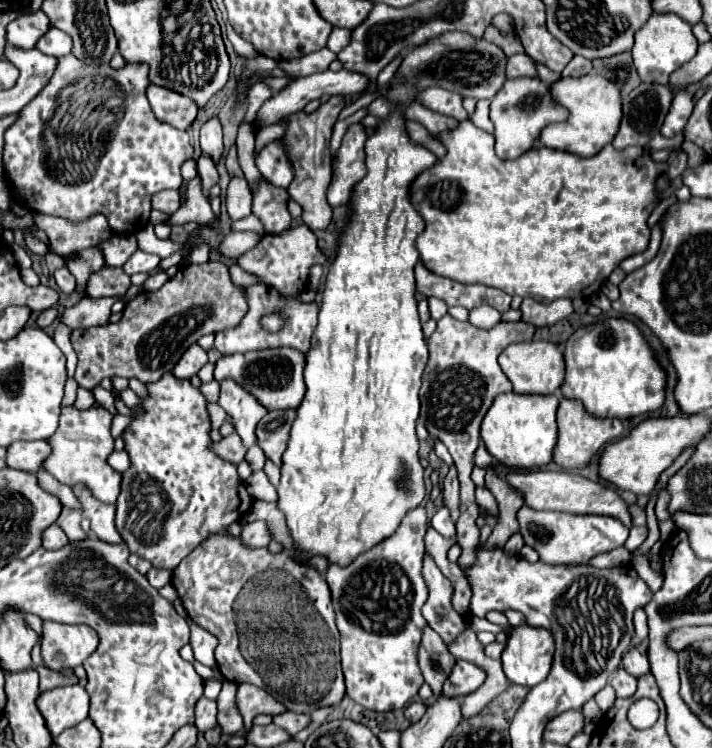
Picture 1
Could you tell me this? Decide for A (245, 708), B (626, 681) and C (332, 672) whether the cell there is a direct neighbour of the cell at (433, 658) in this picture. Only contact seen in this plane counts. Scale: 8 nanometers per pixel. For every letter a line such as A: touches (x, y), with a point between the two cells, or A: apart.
A: apart
B: apart
C: apart

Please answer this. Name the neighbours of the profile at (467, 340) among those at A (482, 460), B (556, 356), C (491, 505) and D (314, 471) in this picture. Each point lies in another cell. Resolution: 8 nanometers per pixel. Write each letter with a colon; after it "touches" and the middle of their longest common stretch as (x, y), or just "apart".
A: touches (474, 453)
B: touches (501, 366)
C: touches (477, 501)
D: touches (421, 378)

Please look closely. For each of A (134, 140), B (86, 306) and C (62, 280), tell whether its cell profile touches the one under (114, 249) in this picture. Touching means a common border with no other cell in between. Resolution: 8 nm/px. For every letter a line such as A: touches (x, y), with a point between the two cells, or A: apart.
A: touches (124, 232)
B: apart
C: apart

